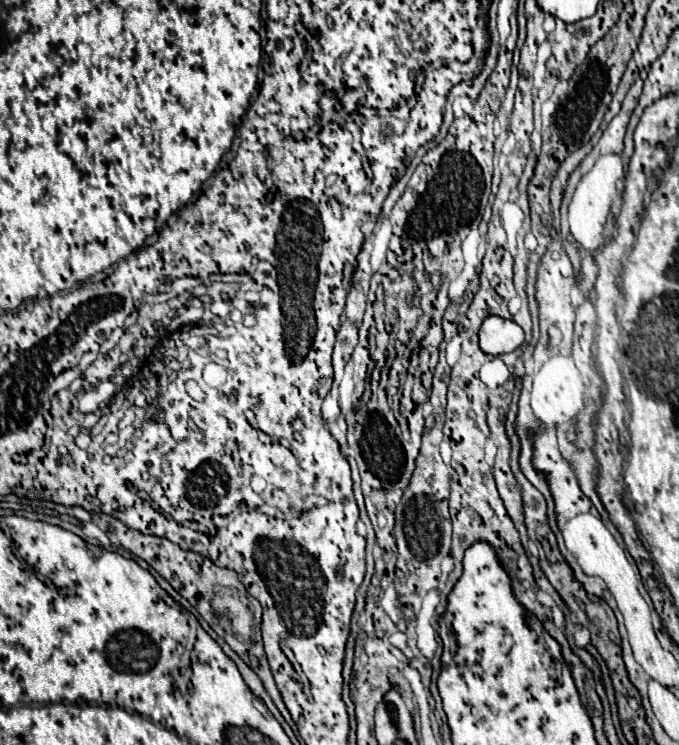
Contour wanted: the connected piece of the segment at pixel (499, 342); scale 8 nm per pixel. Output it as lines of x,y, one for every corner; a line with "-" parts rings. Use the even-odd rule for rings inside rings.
488,316
480,328
480,348
490,356
514,352
524,342
522,328
500,316

